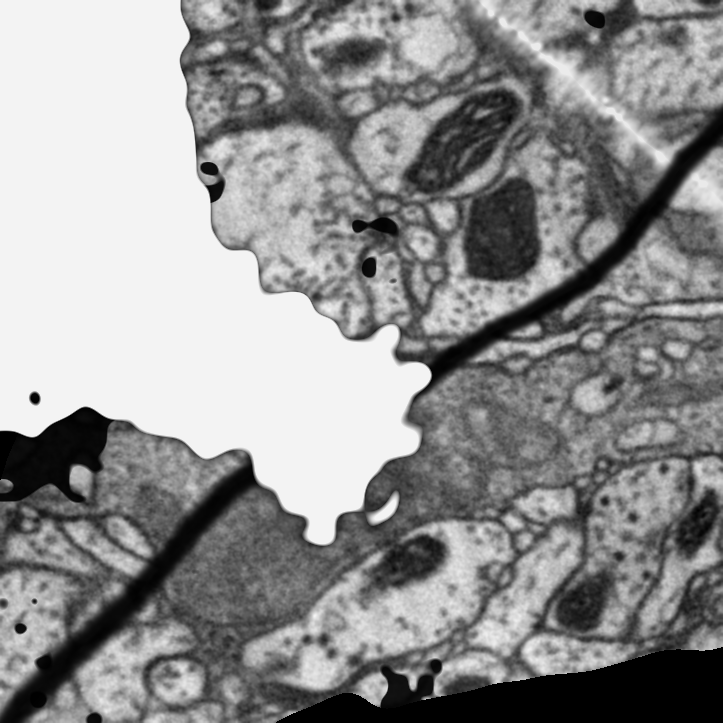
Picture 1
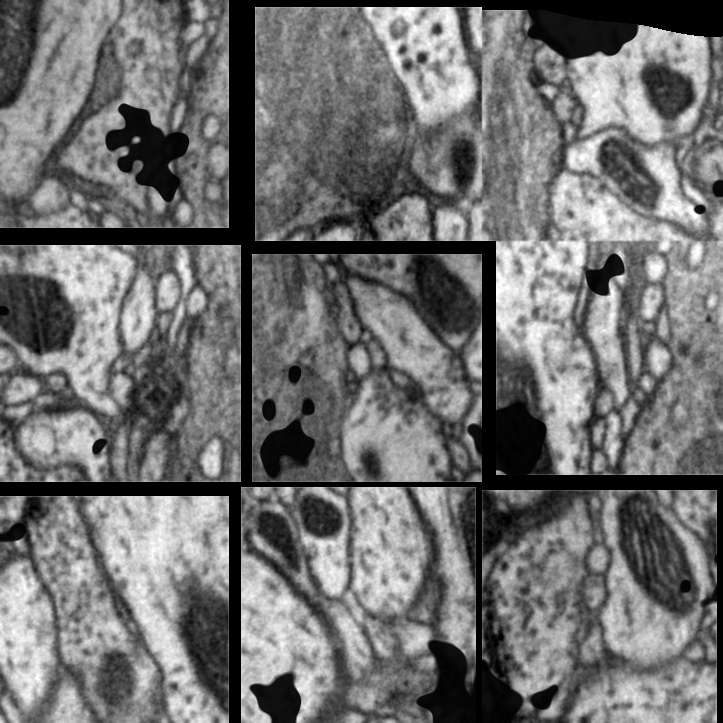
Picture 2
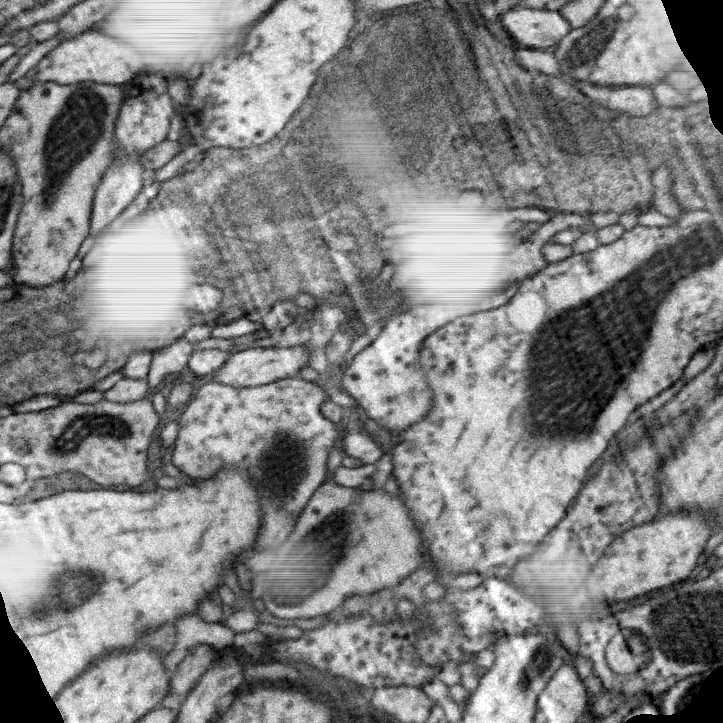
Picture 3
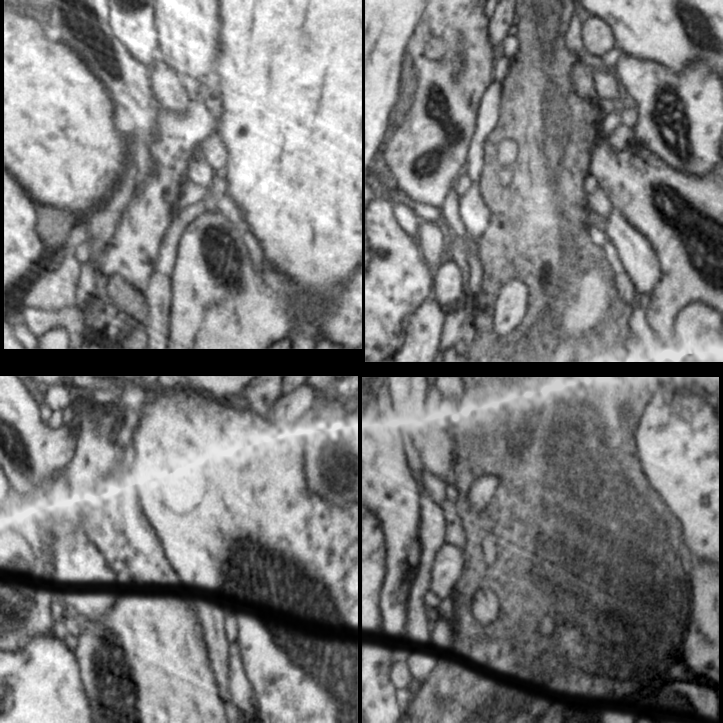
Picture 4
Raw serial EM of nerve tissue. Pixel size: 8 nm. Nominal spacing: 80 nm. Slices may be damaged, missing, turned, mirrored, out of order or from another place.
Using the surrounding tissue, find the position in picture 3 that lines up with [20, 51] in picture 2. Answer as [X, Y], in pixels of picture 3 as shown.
[64, 575]

